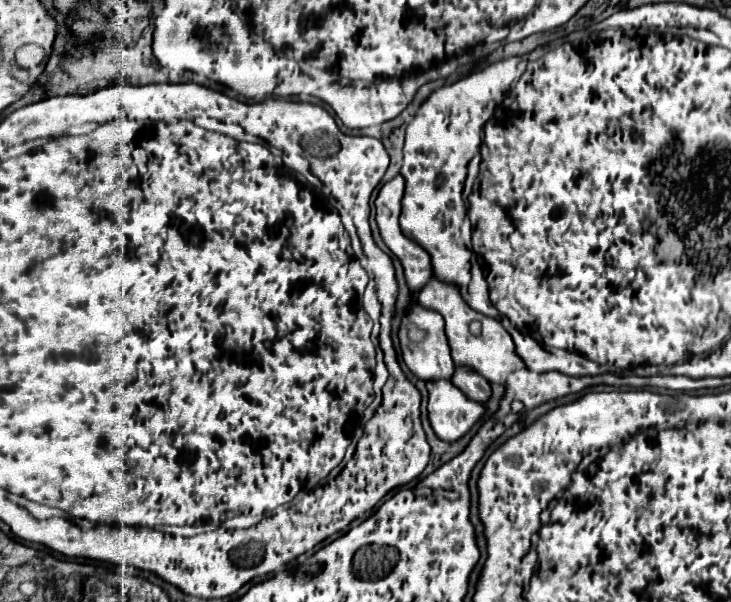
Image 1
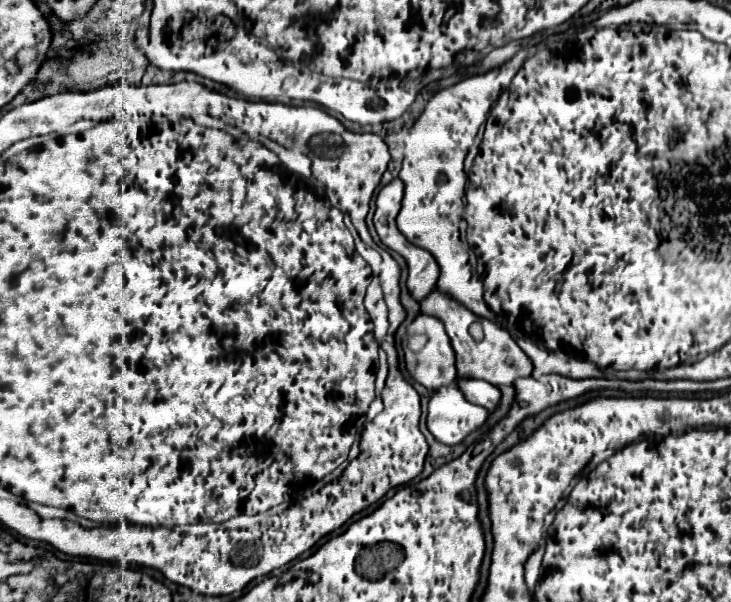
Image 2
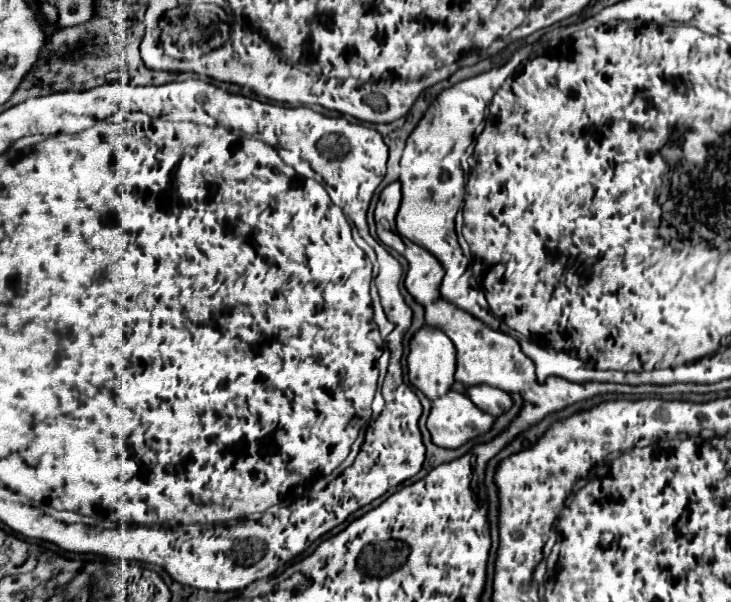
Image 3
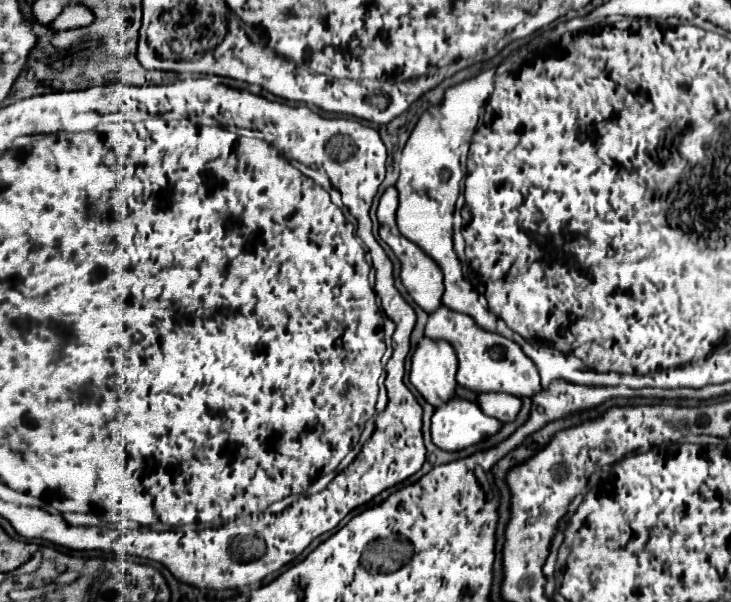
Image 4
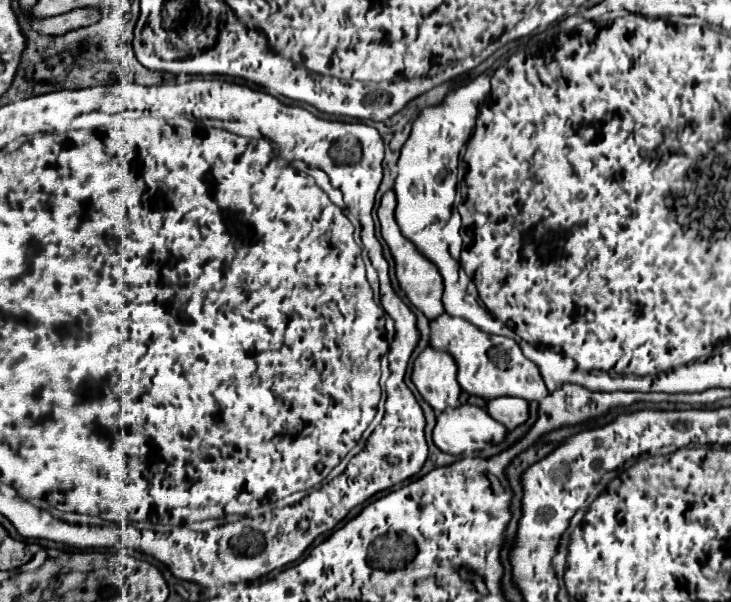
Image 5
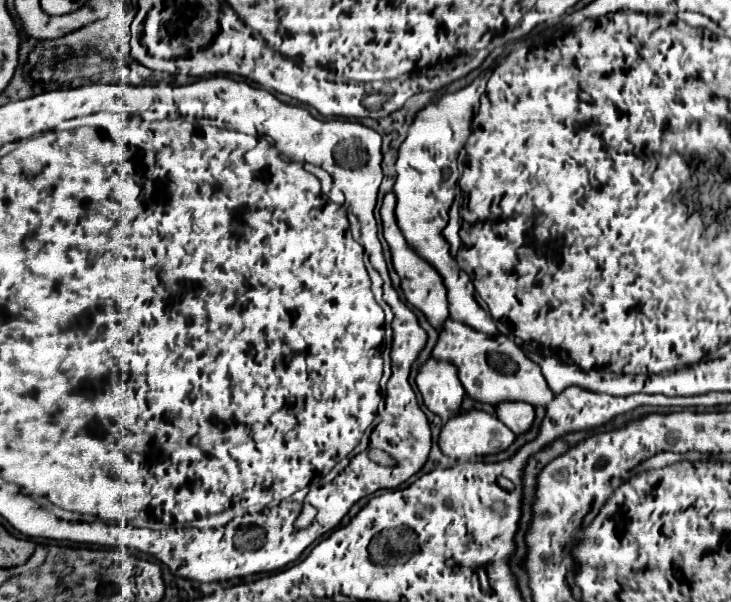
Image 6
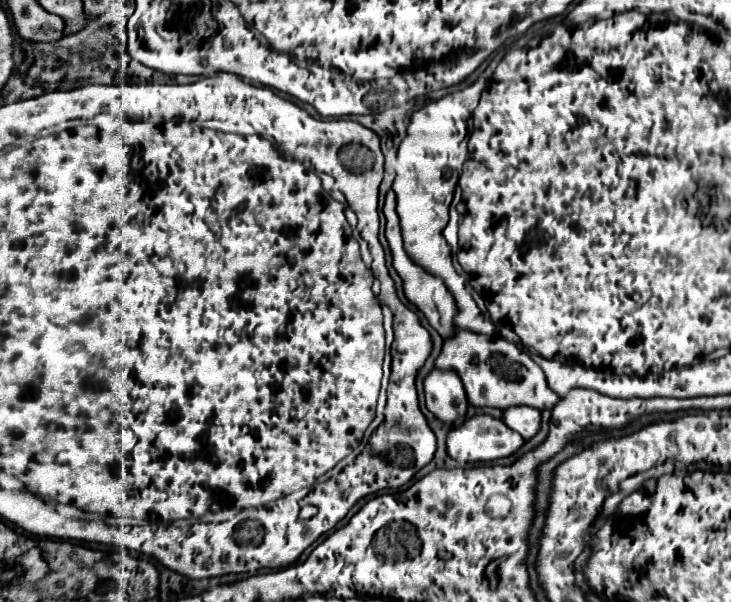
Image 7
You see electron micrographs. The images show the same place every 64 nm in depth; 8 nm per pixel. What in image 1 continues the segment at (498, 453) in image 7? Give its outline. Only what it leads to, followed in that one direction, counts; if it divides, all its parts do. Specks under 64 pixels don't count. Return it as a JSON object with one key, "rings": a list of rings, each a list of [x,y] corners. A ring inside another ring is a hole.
{"rings":[[[430,382],[428,392],[428,418],[444,442],[460,440],[484,416],[484,406],[468,400],[450,382]]]}

